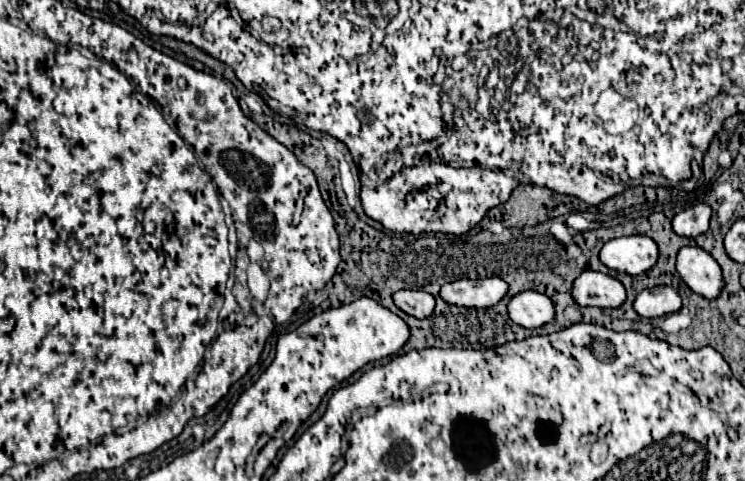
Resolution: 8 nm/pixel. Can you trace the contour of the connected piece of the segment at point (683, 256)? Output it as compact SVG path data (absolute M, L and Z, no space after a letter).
M697 245L681 247L677 253L677 271L693 293L707 299L717 299L725 287L719 263Z

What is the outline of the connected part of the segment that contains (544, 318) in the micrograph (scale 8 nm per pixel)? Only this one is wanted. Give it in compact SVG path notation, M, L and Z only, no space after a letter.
M523 291L517 293L509 305L509 317L513 323L525 327L525 329L537 329L553 321L555 307L551 299L537 291Z

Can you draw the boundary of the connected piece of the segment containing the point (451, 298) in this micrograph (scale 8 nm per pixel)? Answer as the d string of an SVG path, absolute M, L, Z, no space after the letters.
M487 277L481 281L459 279L441 287L441 297L457 307L493 307L507 293L509 285L503 279Z

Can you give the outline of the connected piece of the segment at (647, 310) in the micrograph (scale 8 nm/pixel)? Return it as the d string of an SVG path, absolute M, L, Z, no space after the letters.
M659 285L659 287L643 289L637 295L633 307L641 317L661 317L661 315L669 315L669 313L679 311L681 297L673 287Z

